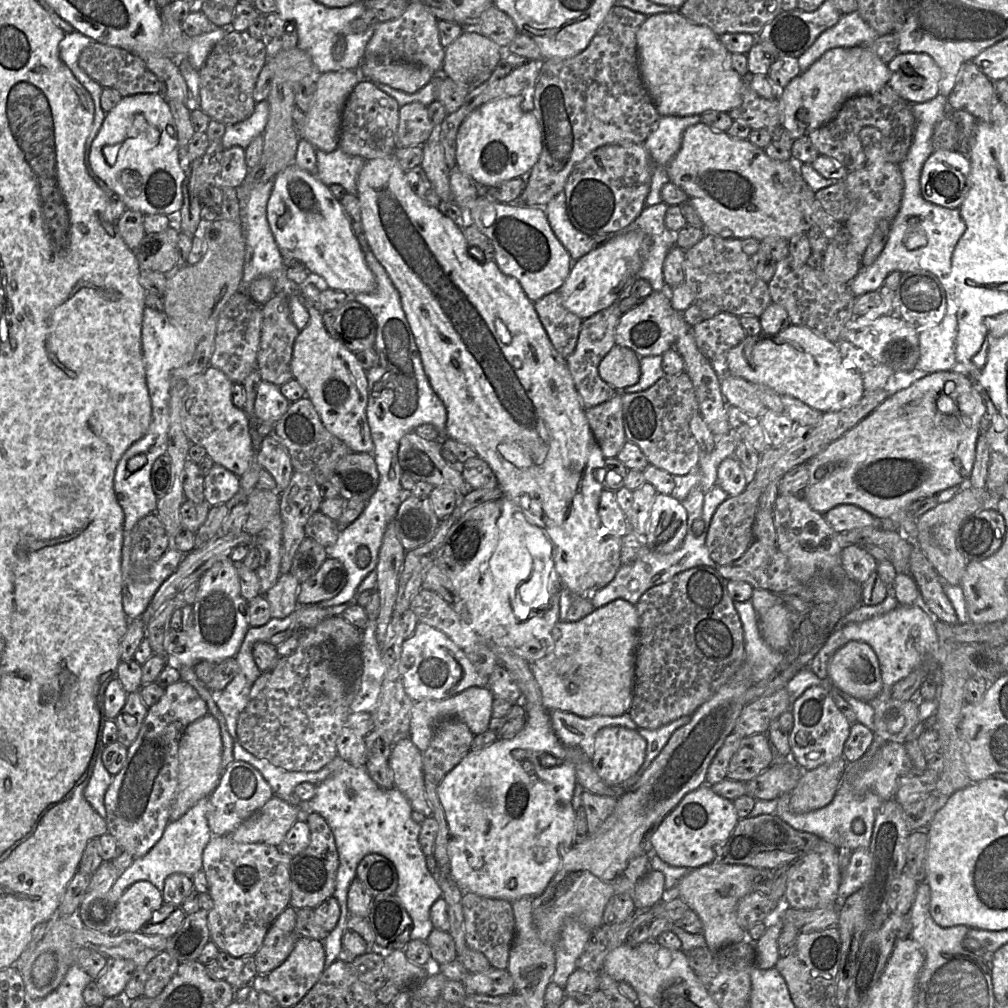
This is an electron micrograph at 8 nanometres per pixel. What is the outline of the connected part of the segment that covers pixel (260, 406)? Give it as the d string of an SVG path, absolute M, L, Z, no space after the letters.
M260 381L255 403L254 418L259 422L275 424L288 410L290 402L280 392L280 387Z

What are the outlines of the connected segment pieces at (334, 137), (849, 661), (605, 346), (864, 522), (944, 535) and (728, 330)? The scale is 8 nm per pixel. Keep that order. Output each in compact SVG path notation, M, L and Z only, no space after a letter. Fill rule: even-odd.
M340 70L320 73L316 81L316 91L310 108L305 113L300 139L305 139L317 150L332 152L338 148L341 115L347 98L362 77L357 70Z
M849 641L833 654L827 679L859 701L871 702L883 688L877 656L867 643L860 641Z
M616 301L608 308L584 319L581 324L576 348L566 358L575 387L585 409L604 403L615 395L620 394L600 377L599 365L608 352L616 345L615 332L621 316L619 302Z
M836 503L821 512L826 522L838 533L861 527L877 527L879 519L849 503Z
M969 485L960 489L945 502L938 502L916 520L918 535L913 541L925 554L944 583L959 585L969 562L956 547L956 531L961 520L986 505L994 505L987 489L976 489Z
M722 312L693 327L696 344L718 372L725 372L726 357L730 349L739 345L748 335L740 318Z

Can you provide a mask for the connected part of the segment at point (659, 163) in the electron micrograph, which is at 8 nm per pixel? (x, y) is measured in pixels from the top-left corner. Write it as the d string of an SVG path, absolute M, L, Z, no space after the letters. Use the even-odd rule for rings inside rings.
M700 115L660 116L655 128L644 141L643 145L653 161L650 190L645 200L646 206L663 202L661 189L669 182L666 167L680 150L686 128L699 123L700 120Z

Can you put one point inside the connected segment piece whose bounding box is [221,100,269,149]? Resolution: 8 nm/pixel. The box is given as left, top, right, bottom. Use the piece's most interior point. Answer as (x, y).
(241, 134)

